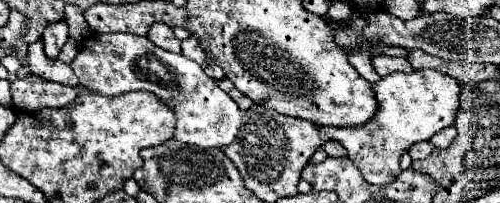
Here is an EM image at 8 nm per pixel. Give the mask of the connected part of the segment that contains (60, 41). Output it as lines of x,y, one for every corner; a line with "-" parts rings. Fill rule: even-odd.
59,21
59,23
51,23
45,31
43,31
43,41
45,41
45,55
49,59
57,59
61,47
65,45
67,41
67,23
65,21

